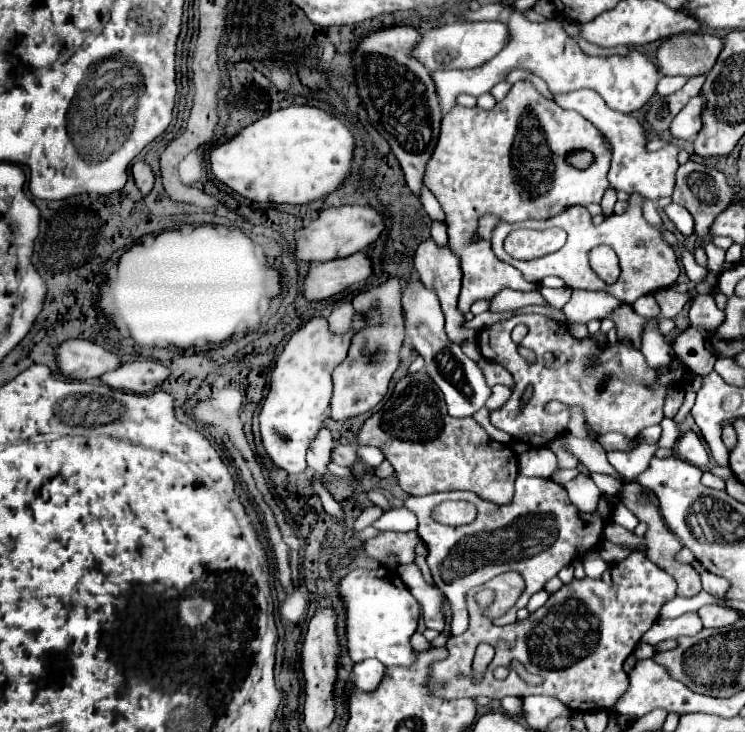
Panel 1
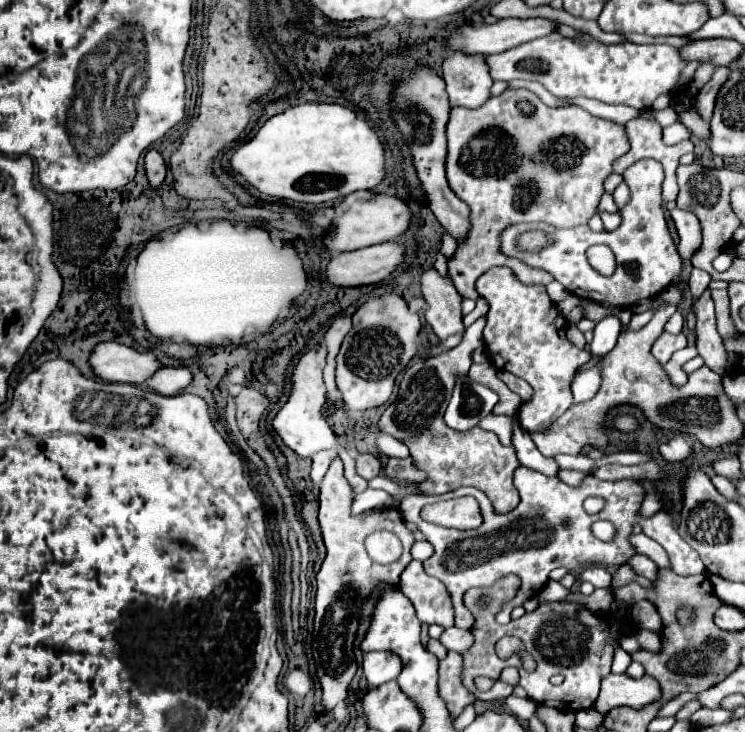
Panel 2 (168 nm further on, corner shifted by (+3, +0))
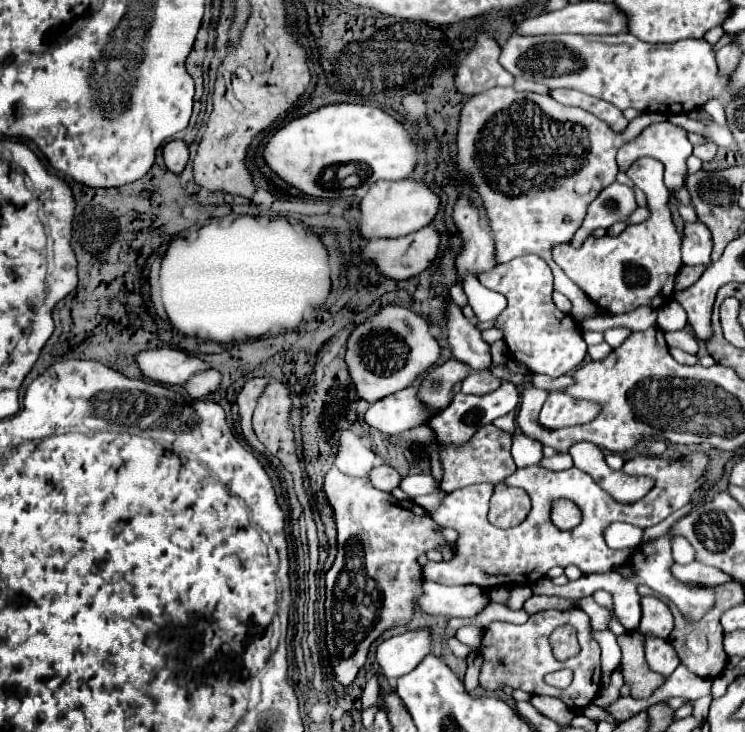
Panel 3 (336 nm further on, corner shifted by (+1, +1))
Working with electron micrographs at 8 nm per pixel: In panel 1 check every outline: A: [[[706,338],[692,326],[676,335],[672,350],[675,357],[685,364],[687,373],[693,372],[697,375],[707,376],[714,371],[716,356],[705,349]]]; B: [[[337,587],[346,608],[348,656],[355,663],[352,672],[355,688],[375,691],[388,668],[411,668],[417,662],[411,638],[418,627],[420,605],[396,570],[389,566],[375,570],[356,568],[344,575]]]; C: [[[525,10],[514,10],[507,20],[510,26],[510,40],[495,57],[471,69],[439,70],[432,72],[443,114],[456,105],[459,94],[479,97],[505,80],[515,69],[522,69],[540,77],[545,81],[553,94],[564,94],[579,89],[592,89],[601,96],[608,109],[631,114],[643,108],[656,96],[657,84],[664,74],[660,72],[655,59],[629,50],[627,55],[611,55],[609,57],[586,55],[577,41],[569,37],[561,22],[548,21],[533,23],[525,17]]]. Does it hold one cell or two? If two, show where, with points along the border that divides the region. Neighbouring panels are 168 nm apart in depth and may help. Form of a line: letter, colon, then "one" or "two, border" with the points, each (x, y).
A: one
B: two, border (355, 664), (364, 658), (373, 657), (378, 659), (387, 668)
C: one

